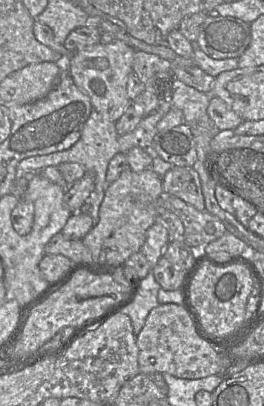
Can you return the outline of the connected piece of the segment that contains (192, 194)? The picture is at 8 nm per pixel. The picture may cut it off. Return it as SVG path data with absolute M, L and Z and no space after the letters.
M172 167L162 177L163 193L180 198L199 211L205 210L201 182L194 167Z

